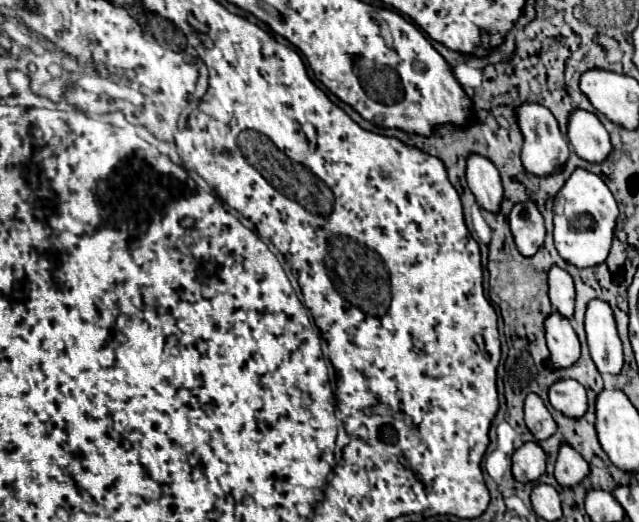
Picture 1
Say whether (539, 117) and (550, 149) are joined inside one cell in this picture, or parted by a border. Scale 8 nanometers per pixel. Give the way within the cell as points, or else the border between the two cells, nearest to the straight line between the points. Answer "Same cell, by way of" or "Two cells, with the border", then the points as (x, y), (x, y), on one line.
Same cell, by way of (544, 133)

